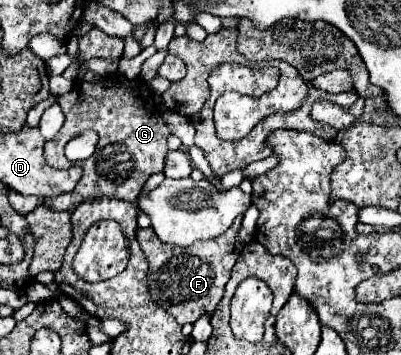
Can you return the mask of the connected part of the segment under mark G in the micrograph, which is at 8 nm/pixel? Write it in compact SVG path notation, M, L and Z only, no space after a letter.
M123 75L97 77L93 83L77 79L73 89L59 99L65 113L65 125L53 141L45 143L45 161L53 167L73 165L73 161L69 161L63 153L65 141L61 137L77 137L83 131L95 131L99 135L99 143L93 157L79 161L83 167L79 187L75 187L71 193L43 199L49 209L71 211L77 205L97 197L127 199L133 203L147 177L163 171L169 129L163 123L159 109L151 103L151 95L143 89L147 89L147 85L141 79L125 79Z

